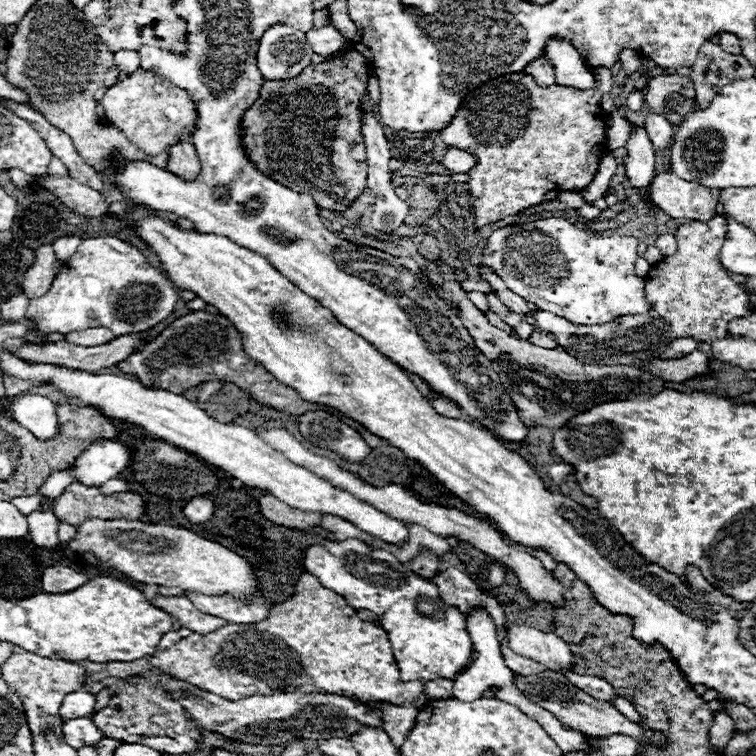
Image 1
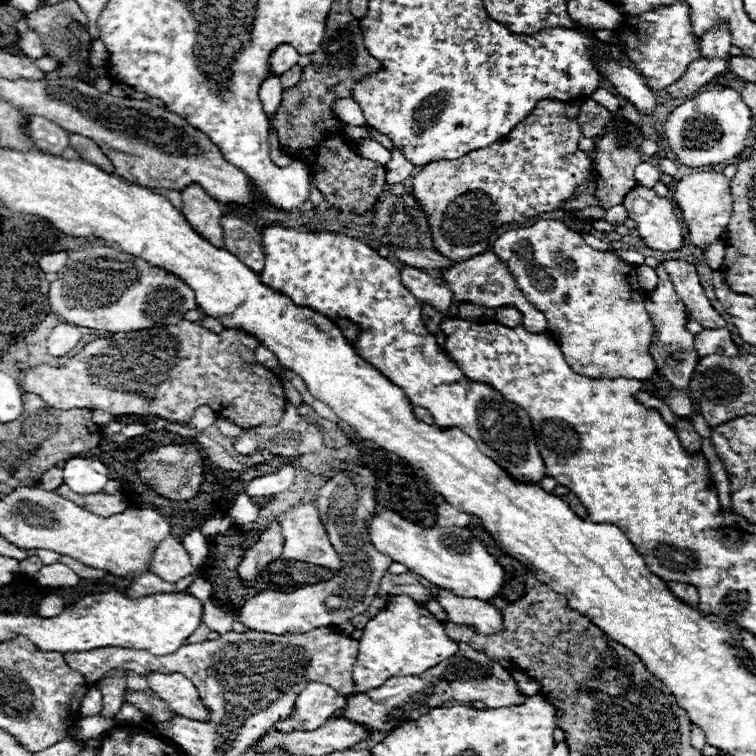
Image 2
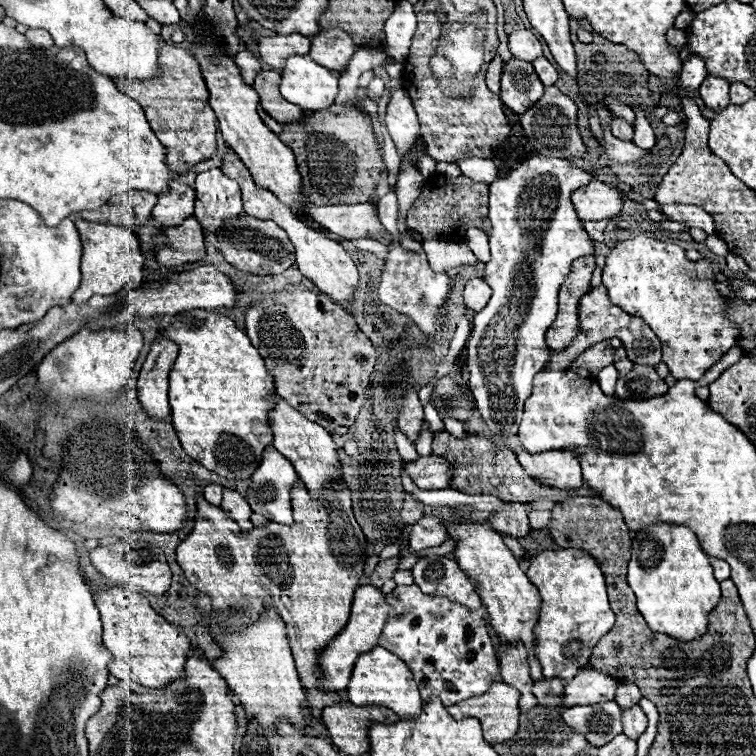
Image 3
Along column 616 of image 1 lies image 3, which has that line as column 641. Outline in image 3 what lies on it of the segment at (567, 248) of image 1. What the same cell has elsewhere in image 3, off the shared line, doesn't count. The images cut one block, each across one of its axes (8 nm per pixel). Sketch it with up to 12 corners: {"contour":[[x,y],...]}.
{"contour":[[646,236],[618,242],[602,282],[698,380],[736,344],[710,260]]}

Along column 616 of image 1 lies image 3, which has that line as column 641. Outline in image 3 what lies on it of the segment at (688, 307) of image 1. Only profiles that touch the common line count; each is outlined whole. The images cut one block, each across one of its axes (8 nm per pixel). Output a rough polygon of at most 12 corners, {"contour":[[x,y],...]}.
{"contour":[[604,286],[580,298],[576,338],[544,370],[566,370],[586,348],[618,338],[634,364],[656,366],[662,346]]}

